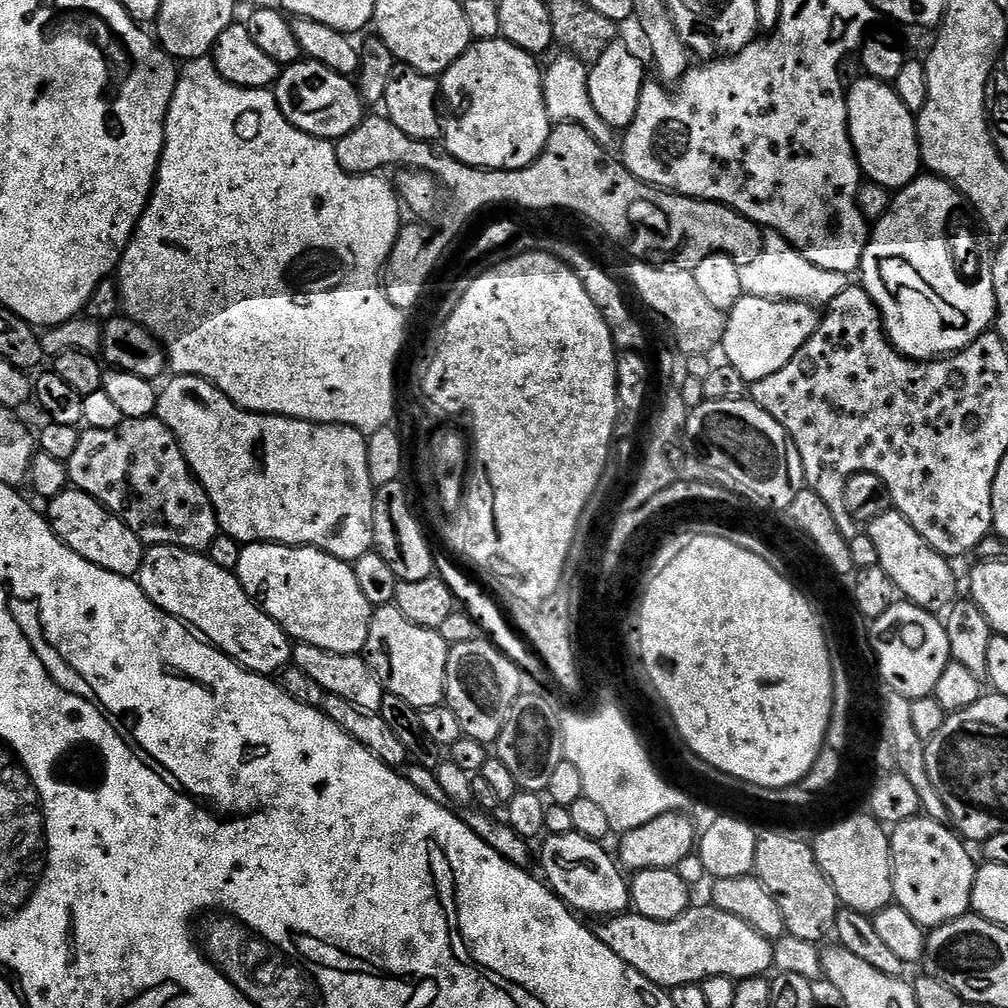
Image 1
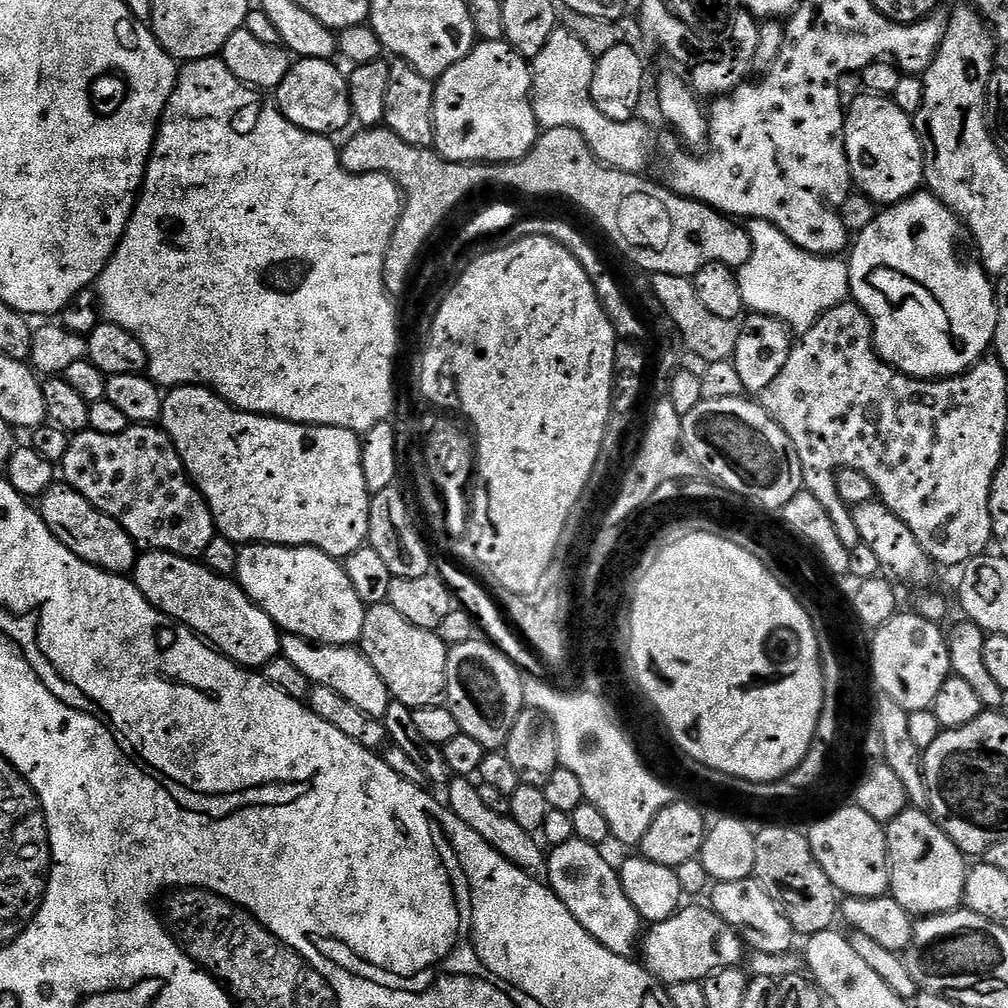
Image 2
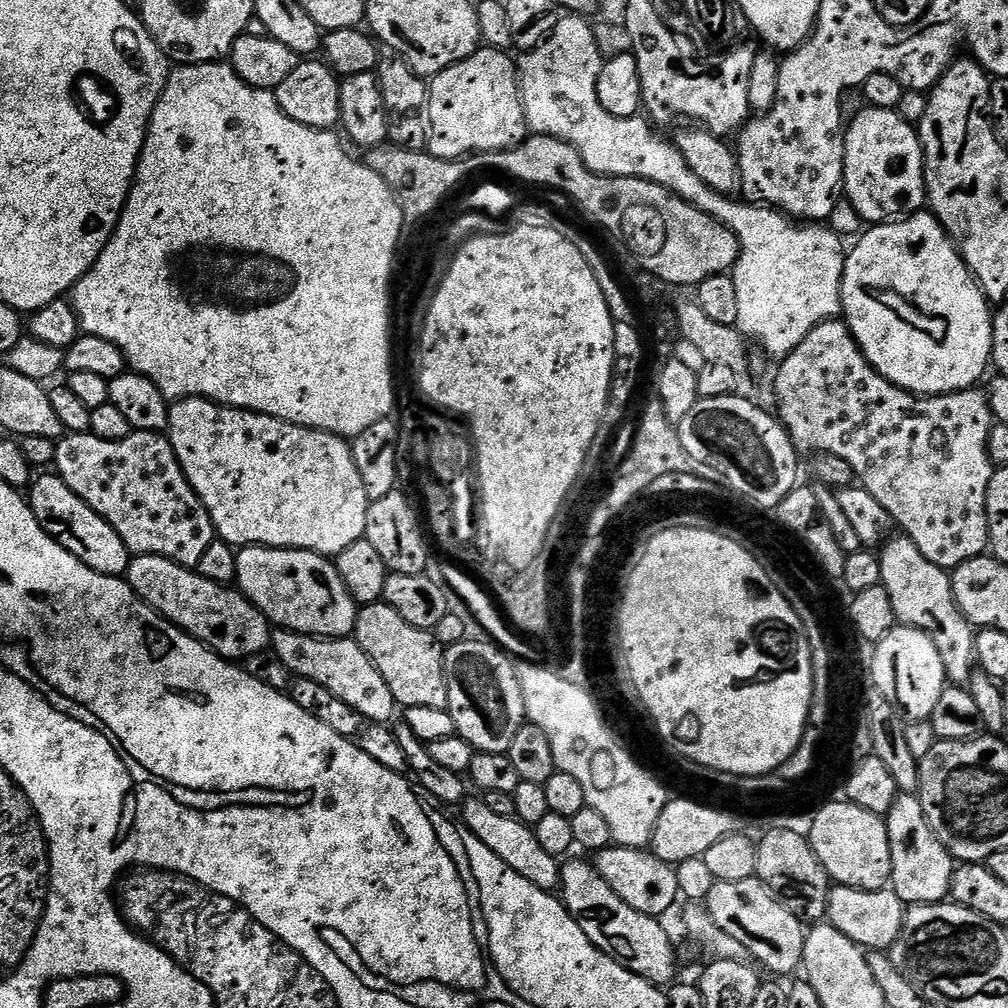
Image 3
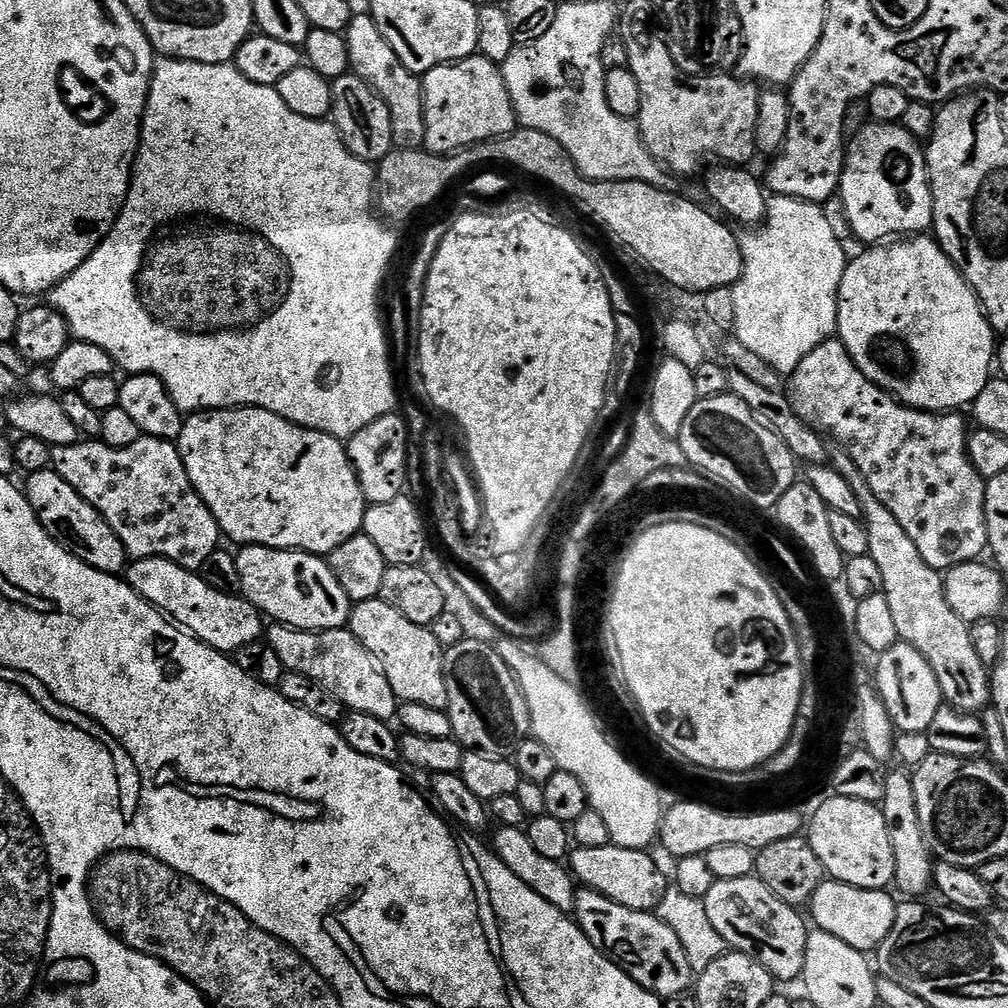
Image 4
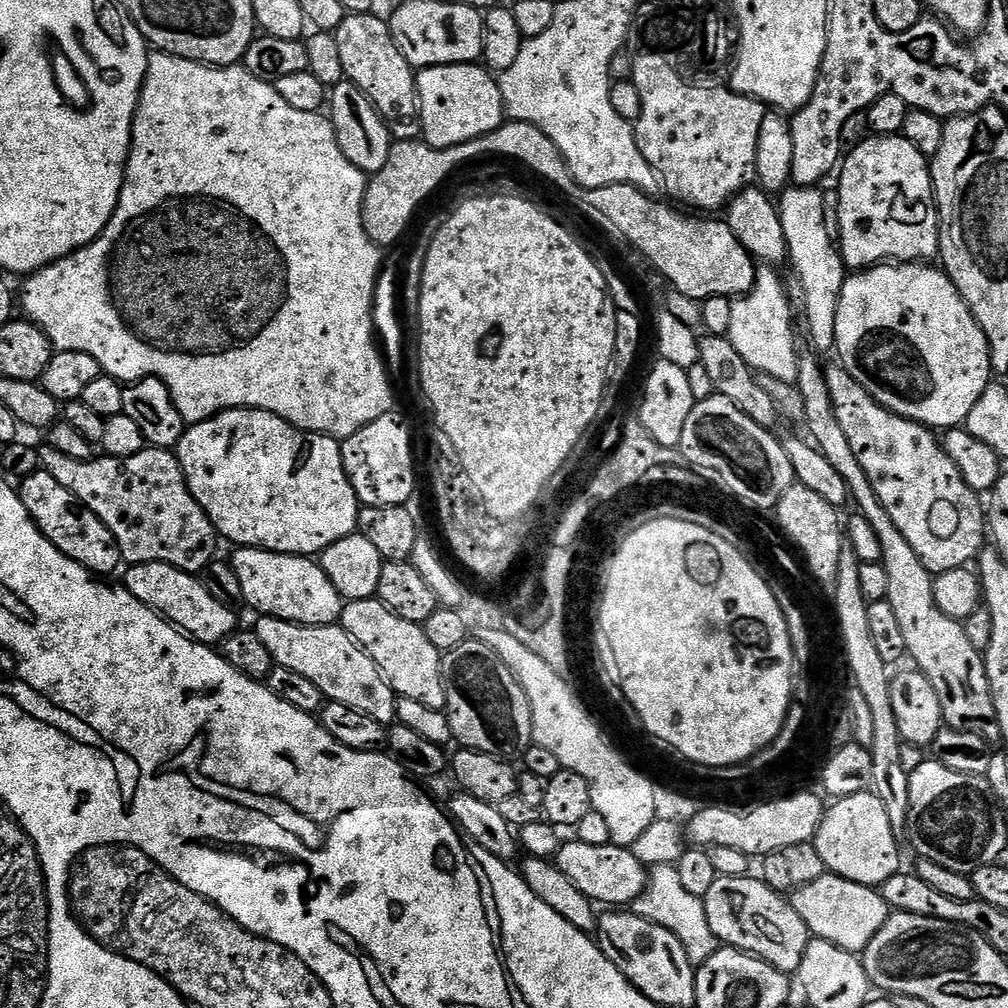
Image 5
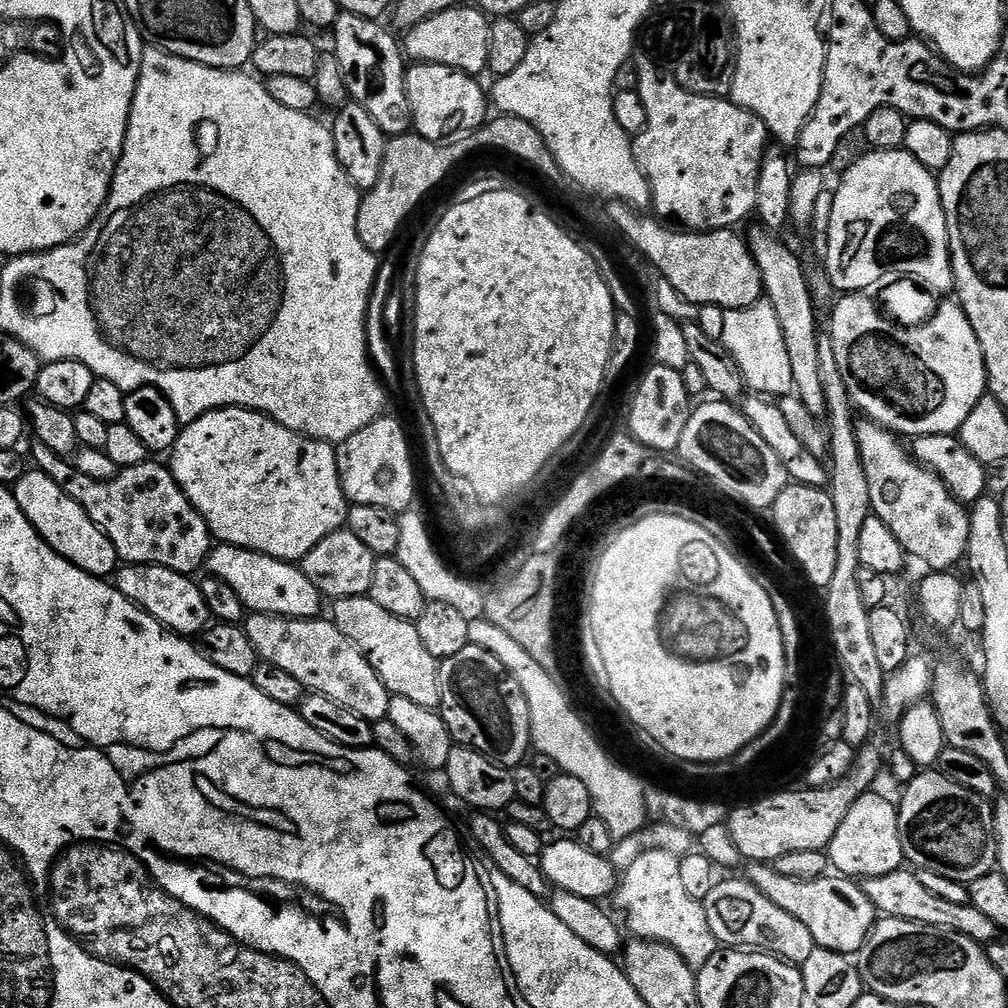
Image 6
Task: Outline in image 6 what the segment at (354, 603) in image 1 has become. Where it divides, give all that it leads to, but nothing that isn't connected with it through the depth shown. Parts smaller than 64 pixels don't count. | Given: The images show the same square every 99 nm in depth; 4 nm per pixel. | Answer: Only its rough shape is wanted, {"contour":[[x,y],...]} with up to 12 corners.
{"contour":[[217,543],[206,568],[249,613],[310,620],[321,594],[295,563]]}

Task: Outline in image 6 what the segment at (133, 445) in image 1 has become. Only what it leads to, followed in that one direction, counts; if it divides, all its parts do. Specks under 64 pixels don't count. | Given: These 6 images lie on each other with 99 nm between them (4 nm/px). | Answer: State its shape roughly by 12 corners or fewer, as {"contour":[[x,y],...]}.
{"contour":[[33,443],[35,467],[90,514],[125,565],[185,574],[214,537],[145,462],[111,480]]}

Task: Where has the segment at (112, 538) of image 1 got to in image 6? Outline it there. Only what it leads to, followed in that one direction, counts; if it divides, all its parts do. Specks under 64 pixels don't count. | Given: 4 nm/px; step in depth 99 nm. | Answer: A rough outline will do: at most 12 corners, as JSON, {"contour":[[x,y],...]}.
{"contour":[[39,470],[18,478],[22,514],[66,562],[101,578],[114,542]]}

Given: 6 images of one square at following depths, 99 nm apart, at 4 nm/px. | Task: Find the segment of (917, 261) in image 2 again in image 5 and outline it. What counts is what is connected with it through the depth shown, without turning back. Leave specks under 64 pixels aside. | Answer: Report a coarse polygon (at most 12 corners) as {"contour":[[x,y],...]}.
{"contour":[[947,272],[849,275],[834,352],[880,408],[963,425],[993,379]]}

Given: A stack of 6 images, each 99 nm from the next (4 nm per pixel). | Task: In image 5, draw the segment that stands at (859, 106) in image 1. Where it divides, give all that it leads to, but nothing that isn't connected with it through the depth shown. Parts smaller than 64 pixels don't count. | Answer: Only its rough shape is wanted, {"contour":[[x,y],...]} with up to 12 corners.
{"contour":[[869,135],[838,172],[845,269],[935,261],[929,157]]}

